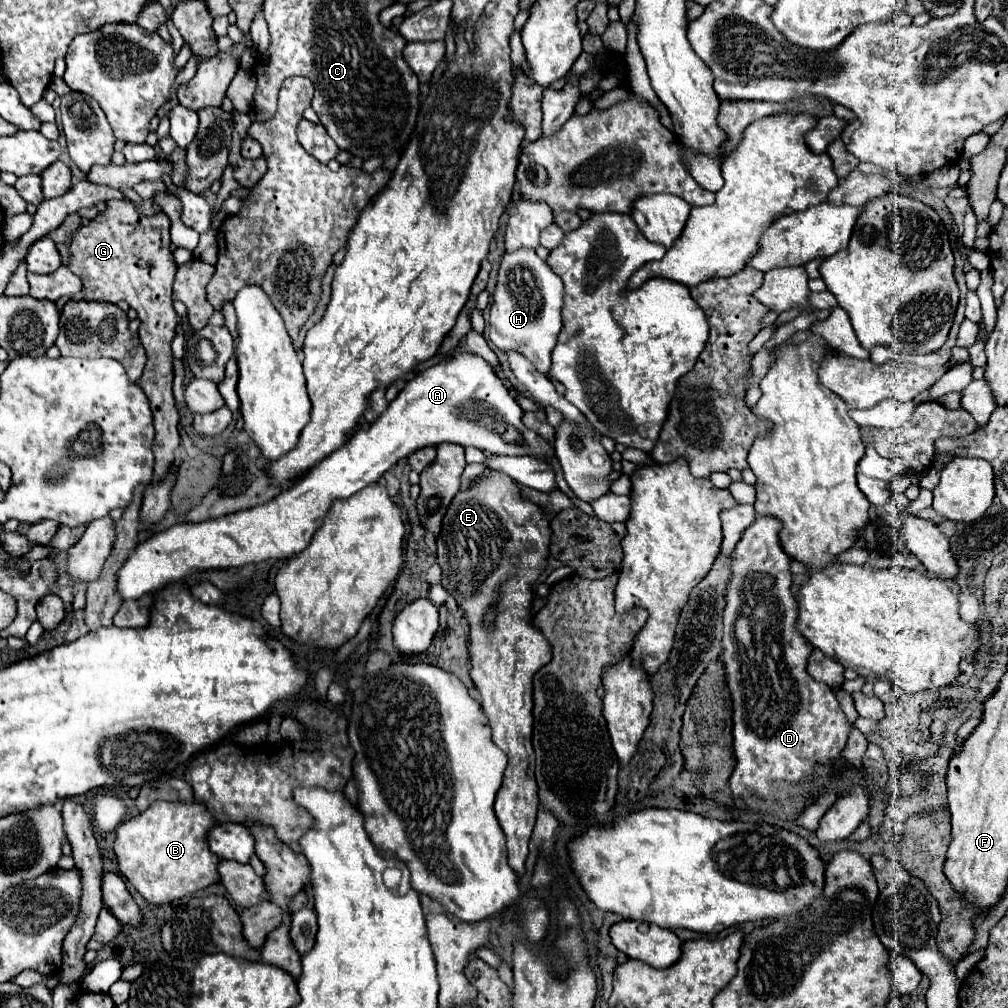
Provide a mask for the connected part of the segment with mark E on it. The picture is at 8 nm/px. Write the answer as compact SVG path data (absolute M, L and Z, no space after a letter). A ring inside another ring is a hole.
M486 472L472 488L460 490L448 512L444 516L444 524L438 536L438 564L442 568L442 586L462 604L462 610L470 622L470 678L476 684L482 696L482 710L488 716L492 728L492 742L500 746L500 750L508 758L508 766L504 770L504 782L498 790L494 812L506 836L508 848L508 864L518 878L526 872L526 858L530 854L528 844L532 836L532 828L538 812L538 786L532 776L532 676L548 664L552 658L548 640L536 630L530 622L530 606L532 606L532 582L540 576L546 566L550 544L550 524L542 518L542 510L520 498L520 488L506 474ZM498 598L498 618L494 628L486 628L482 624L482 616L490 608L490 604Z

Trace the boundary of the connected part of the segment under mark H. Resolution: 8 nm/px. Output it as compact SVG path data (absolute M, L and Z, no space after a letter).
M522 248L514 254L504 254L498 284L492 294L494 304L490 308L490 342L502 352L524 354L542 374L548 374L552 364L552 348L562 328L562 280L548 268L548 264L536 256L534 250Z

